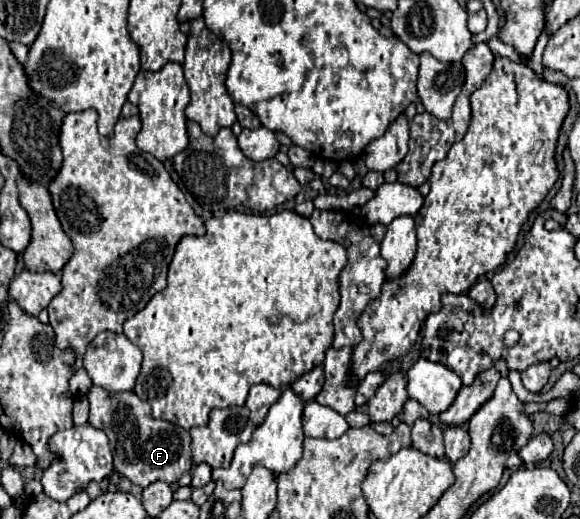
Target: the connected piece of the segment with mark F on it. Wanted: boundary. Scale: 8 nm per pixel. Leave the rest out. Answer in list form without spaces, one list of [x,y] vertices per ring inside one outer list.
[[[92,386],[88,392],[90,400],[90,424],[98,430],[104,430],[112,454],[114,468],[124,474],[132,484],[148,488],[154,482],[174,484],[182,474],[192,470],[190,456],[190,434],[166,420],[152,418],[152,408],[148,402],[140,400],[134,392],[122,392],[110,396],[100,386]]]

